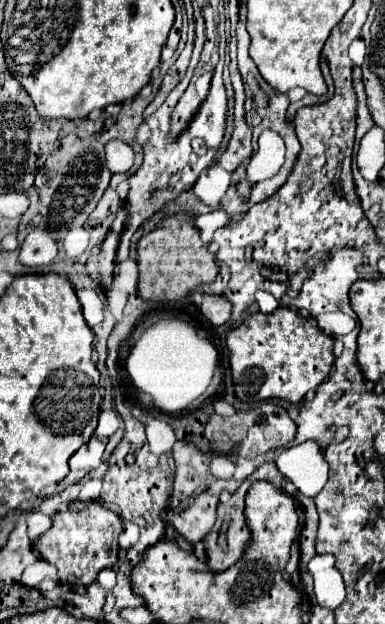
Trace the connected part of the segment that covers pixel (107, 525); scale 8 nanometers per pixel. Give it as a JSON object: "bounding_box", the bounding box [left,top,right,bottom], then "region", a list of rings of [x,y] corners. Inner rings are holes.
{"bounding_box":[35,502,123,586],"region":[[[75,502],[67,510],[53,516],[53,526],[35,542],[35,548],[41,552],[43,560],[57,568],[61,582],[89,586],[91,582],[95,582],[99,570],[115,566],[119,552],[117,538],[121,532],[123,522],[117,512],[105,508],[99,502]]]}

